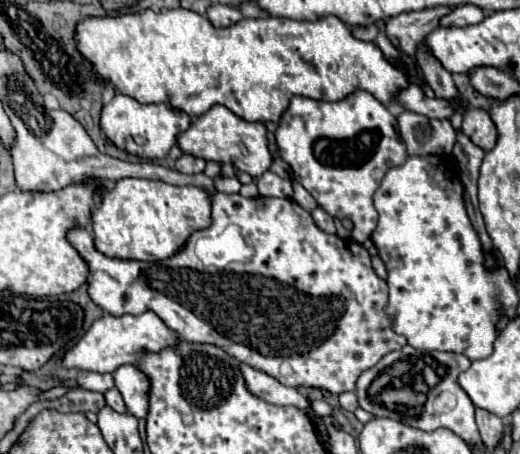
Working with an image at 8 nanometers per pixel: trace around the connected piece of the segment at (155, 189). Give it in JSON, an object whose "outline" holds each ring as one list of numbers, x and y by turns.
{"outline":[[124,178,118,180,112,190,102,192,102,204,92,212,92,228,94,228,94,244,96,248,118,260,142,260,142,262,160,262,182,250,192,232,208,228,212,224,210,216,212,198,204,188,198,186,172,186,166,182,142,180,142,178]]}

